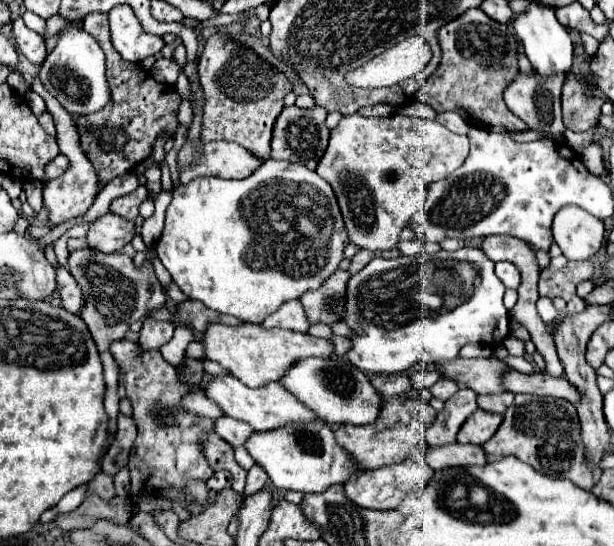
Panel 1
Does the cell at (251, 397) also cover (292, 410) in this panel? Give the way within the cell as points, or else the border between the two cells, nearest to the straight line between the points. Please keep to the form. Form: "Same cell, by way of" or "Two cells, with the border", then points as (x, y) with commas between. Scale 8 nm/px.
Same cell, by way of (270, 405)

